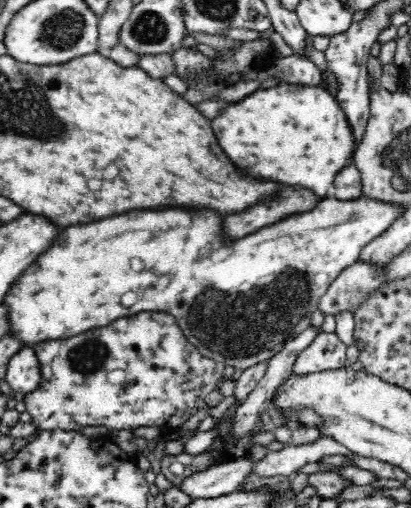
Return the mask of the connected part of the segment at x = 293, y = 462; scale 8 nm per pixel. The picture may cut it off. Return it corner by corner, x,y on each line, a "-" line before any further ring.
321,436
315,443
308,445
294,445
289,443
279,451
269,451
268,455
255,465
254,471
258,476
276,477
282,475
293,477
304,465
321,462
321,459
330,455
350,456
342,444
330,437

